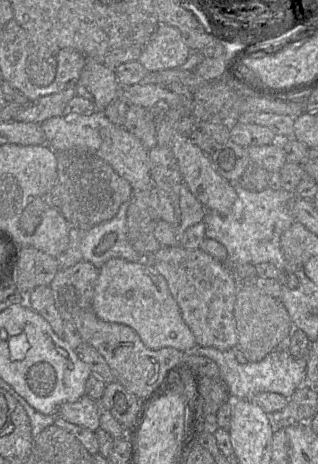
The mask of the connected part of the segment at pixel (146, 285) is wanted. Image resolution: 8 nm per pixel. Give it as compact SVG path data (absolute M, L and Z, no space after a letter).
M122 258L108 260L100 269L94 285L91 310L102 321L125 324L140 337L143 344L151 350L172 347L183 352L192 352L196 341L189 327L184 322L179 306L171 295L165 278L152 264L144 260L129 262Z

